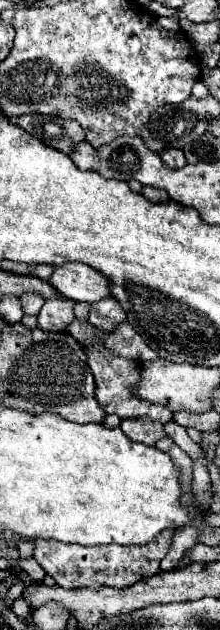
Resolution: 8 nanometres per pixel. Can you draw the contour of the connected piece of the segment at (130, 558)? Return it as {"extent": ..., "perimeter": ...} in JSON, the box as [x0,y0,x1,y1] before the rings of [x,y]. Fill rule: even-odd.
{"extent":[34,533,172,589],"perimeter":[[[162,533],[158,541],[150,541],[150,545],[94,545],[94,547],[82,547],[82,545],[68,545],[60,541],[34,541],[34,559],[40,563],[40,567],[64,589],[100,589],[104,585],[114,589],[124,589],[140,581],[142,577],[158,573],[158,565],[168,553],[172,543],[172,533]]]}

